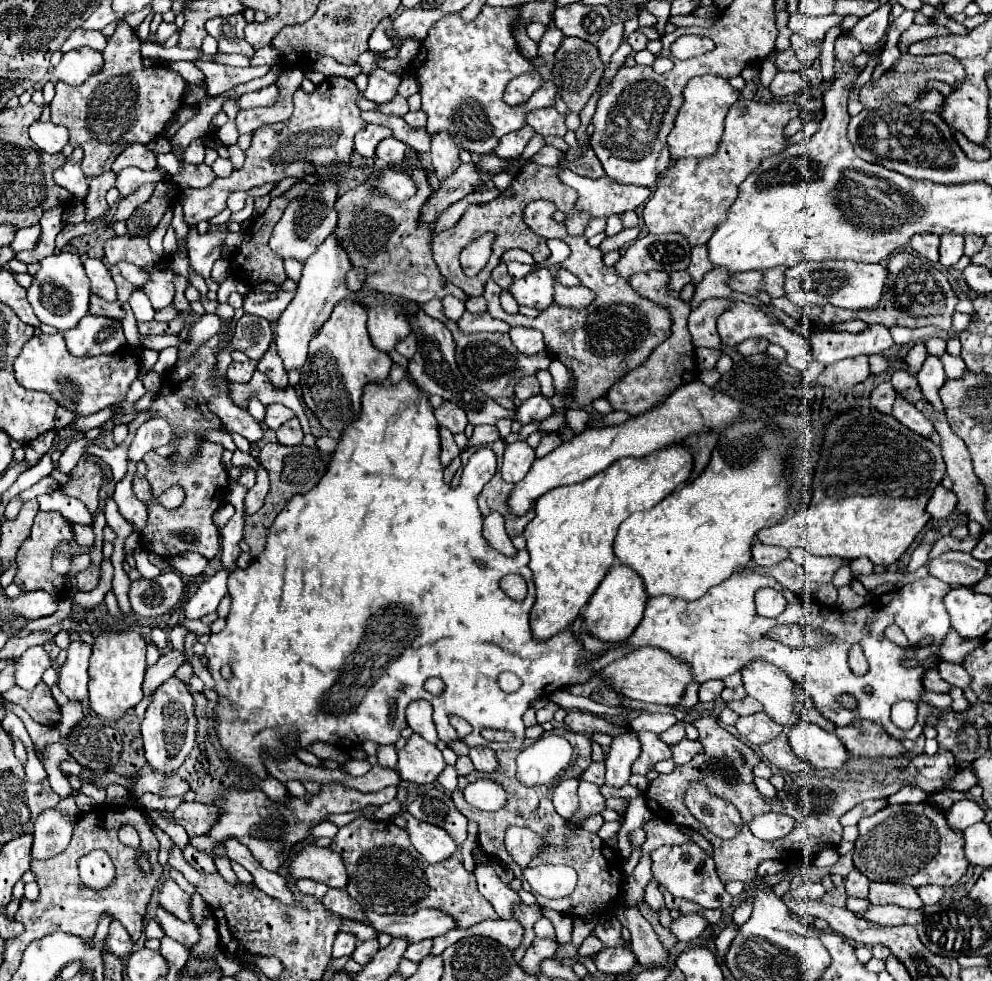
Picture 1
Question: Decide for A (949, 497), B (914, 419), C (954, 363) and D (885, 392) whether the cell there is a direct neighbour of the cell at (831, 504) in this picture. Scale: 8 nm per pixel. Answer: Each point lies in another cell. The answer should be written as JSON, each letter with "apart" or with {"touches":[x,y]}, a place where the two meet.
{"A":{"touches":[927,501]},"B":{"touches":[908,428]},"C":"apart","D":{"touches":[880,411]}}

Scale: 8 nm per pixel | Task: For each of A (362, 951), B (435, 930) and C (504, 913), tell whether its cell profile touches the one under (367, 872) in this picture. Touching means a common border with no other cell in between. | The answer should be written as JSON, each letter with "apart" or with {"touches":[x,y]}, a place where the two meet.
{"A":"apart","B":{"touches":[416,911]},"C":{"touches":[484,896]}}

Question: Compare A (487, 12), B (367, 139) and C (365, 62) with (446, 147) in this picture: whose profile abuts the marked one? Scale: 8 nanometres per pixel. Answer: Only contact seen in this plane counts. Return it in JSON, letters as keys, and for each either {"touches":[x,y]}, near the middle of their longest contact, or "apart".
{"A":{"touches":[451,136]},"B":"apart","C":"apart"}

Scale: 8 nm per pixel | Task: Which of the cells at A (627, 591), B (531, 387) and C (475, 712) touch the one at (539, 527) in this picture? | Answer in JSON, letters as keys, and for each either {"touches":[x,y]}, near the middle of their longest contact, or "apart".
{"A":{"touches":[597,586]},"B":"apart","C":{"touches":[533,604]}}

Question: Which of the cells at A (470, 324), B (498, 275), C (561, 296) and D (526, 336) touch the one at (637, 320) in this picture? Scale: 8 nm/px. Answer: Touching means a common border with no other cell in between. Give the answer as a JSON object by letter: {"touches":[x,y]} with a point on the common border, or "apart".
{"A":{"touches":[498,319]},"B":{"touches":[496,283]},"C":{"touches":[582,307]},"D":{"touches":[533,329]}}

